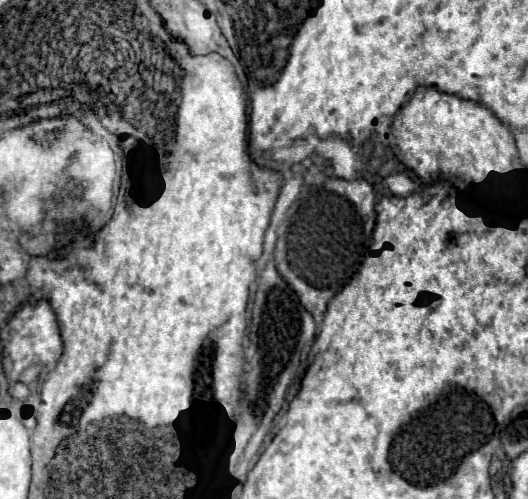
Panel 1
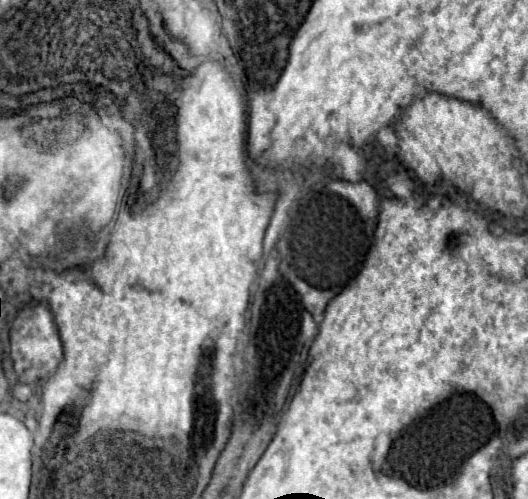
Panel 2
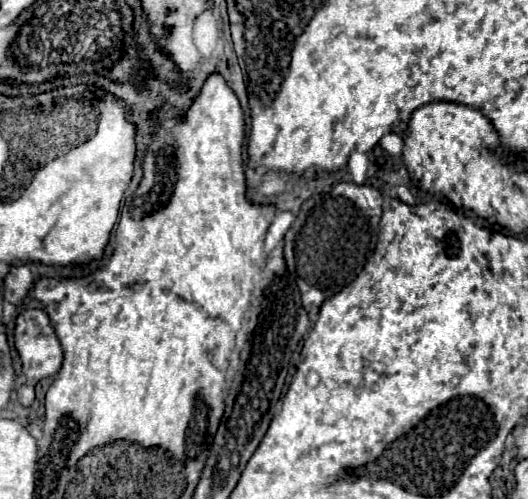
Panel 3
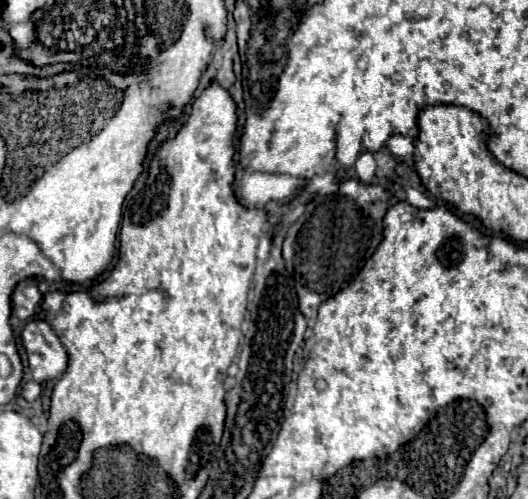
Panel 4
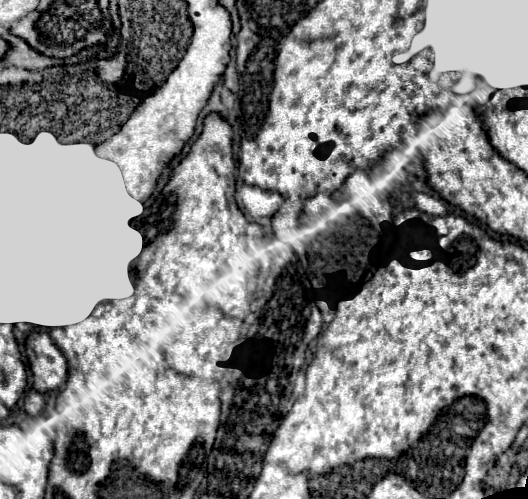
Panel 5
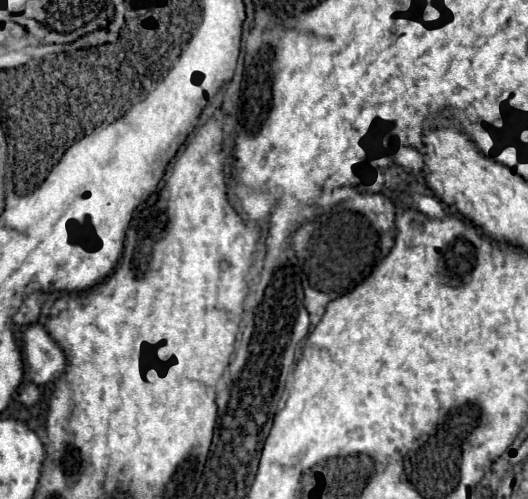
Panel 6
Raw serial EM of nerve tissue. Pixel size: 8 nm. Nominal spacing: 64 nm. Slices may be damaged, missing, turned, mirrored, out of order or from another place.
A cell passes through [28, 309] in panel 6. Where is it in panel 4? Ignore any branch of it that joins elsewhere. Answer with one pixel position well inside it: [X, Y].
[28, 296]

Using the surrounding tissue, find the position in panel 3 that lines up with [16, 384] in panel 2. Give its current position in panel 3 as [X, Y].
[16, 386]

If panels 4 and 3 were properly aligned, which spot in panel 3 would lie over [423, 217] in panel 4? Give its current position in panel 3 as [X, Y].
[420, 218]

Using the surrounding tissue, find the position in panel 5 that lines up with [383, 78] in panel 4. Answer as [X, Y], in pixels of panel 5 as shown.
[373, 80]

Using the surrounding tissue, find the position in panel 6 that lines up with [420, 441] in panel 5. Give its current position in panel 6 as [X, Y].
[415, 441]

